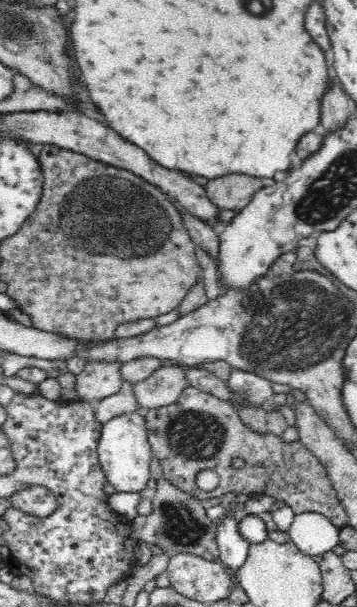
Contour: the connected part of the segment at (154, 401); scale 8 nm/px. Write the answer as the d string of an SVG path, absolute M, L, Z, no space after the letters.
M166 363L145 380L134 384L135 398L145 411L173 404L185 388L185 381L184 366Z

